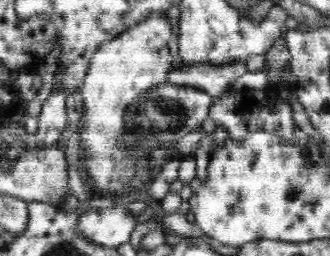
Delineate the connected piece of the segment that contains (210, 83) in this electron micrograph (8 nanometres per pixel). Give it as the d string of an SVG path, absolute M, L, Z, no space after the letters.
M247 63L225 64L224 66L183 65L170 71L169 82L176 85L192 86L213 96L227 93L239 77L248 73Z

